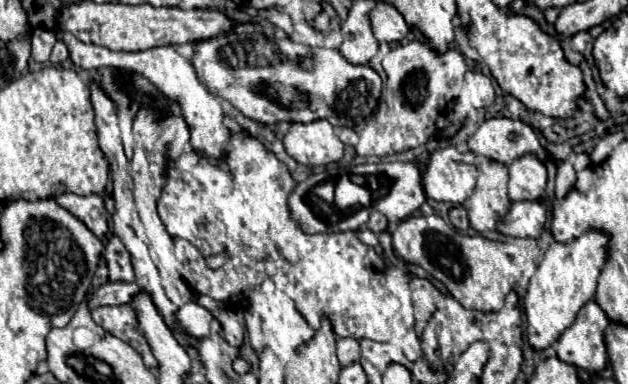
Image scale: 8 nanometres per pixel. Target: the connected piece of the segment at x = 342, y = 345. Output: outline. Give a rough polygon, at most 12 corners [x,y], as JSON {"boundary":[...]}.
{"boundary":[[337,338],[337,358],[341,366],[359,360],[355,338]]}

